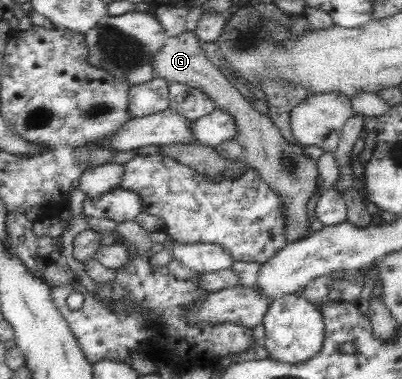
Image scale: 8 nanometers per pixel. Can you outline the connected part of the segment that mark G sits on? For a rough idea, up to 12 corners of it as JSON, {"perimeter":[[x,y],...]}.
{"perimeter":[[168,37],[157,76],[204,92],[235,122],[248,166],[282,198],[287,241],[308,237],[319,172],[207,57]]}

